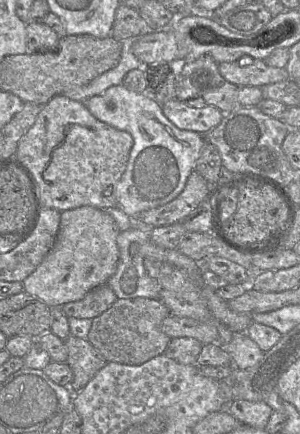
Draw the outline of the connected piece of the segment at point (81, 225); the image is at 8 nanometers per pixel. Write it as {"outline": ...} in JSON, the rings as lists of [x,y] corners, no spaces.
{"outline":[[[81,206],[60,214],[60,227],[51,250],[22,282],[24,292],[39,298],[49,307],[79,301],[92,289],[106,284],[116,271],[119,260],[116,243],[119,230],[107,210]]]}

